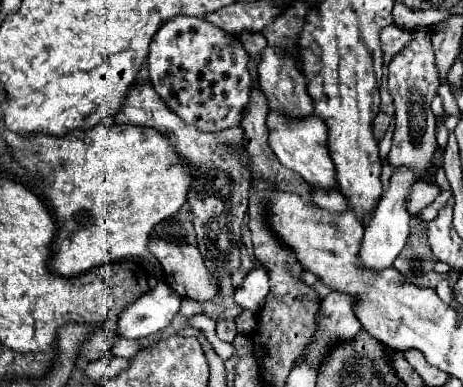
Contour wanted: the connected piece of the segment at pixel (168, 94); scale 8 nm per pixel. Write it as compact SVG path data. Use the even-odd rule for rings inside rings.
M171 18L155 34L147 64L151 70L151 86L167 104L167 108L175 112L185 124L195 126L201 132L221 132L233 126L241 126L243 112L251 100L251 74L249 54L237 36L225 32L219 26L213 26L203 18Z

